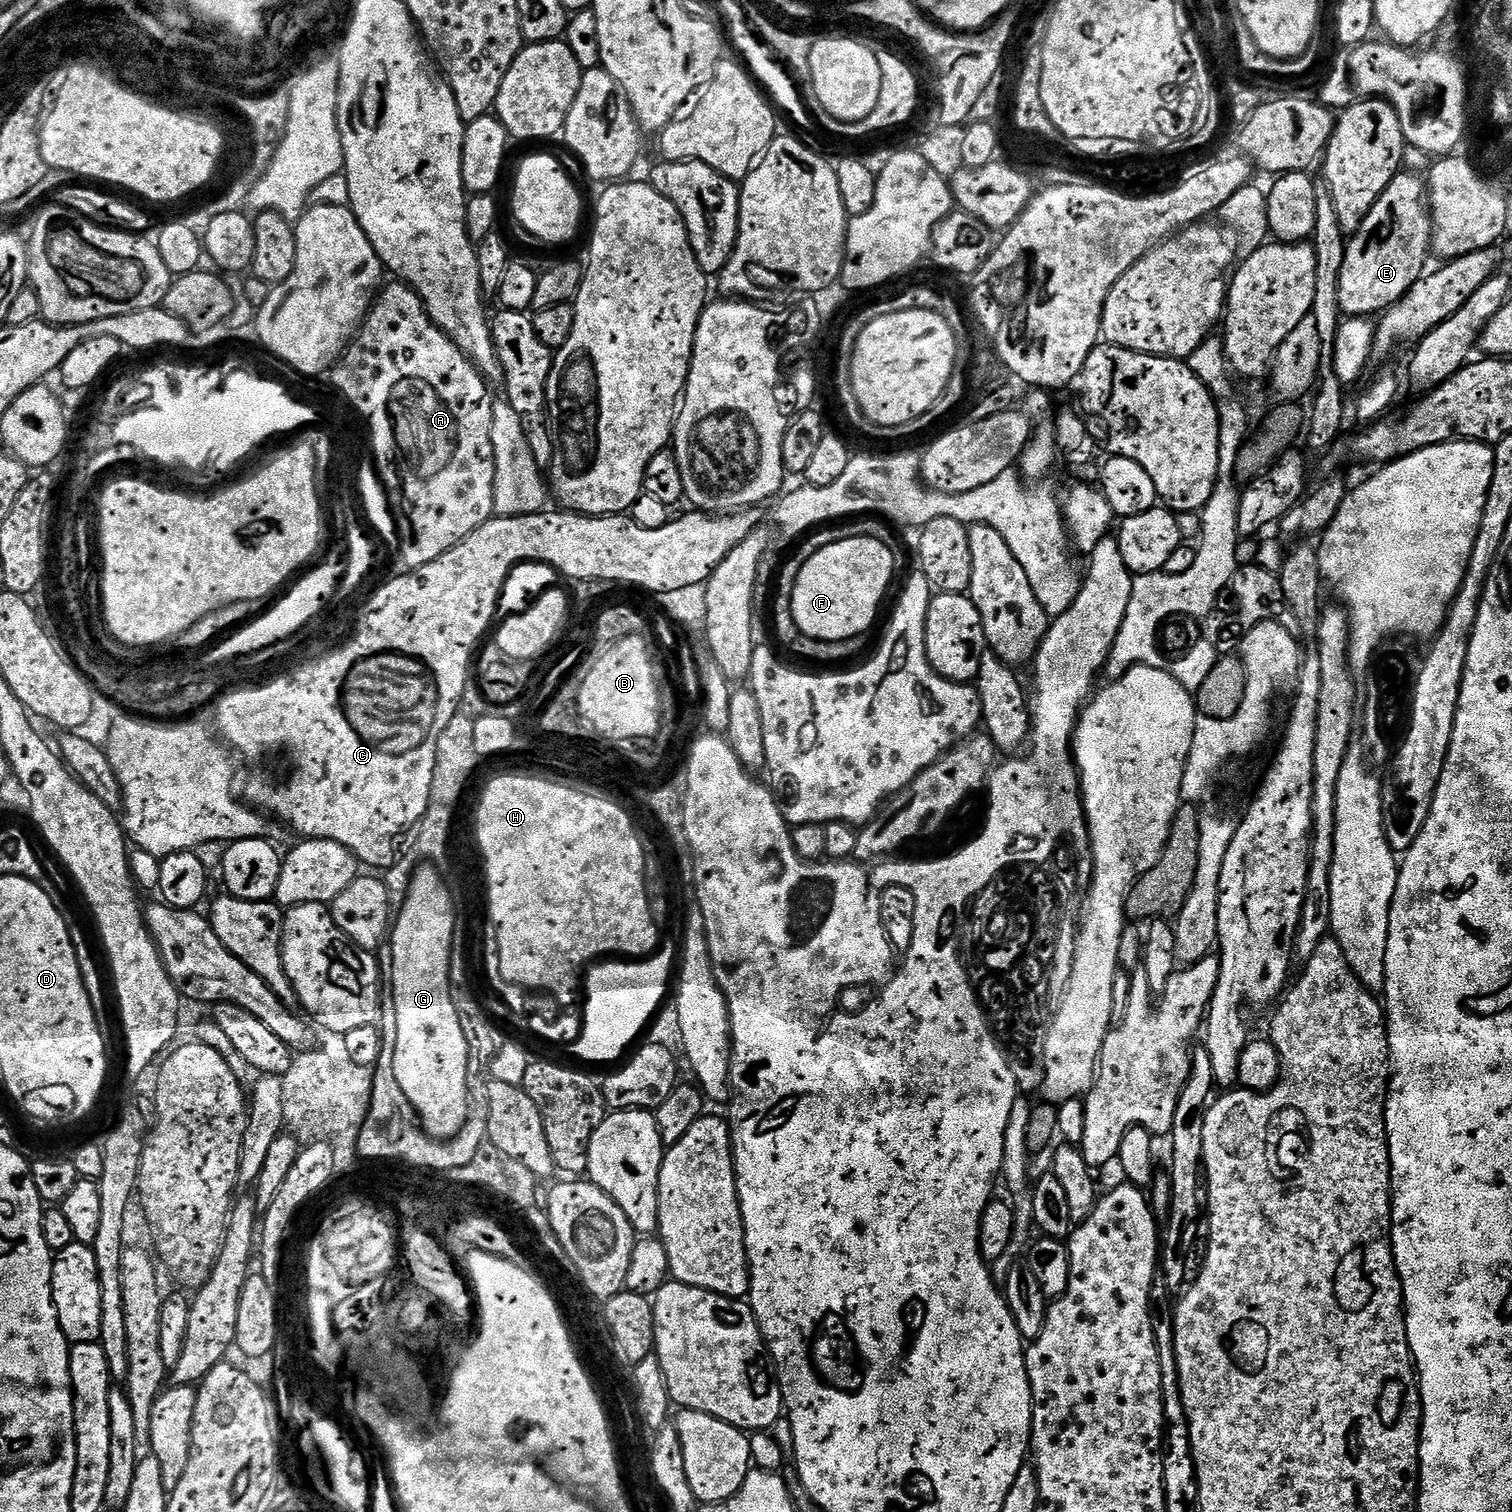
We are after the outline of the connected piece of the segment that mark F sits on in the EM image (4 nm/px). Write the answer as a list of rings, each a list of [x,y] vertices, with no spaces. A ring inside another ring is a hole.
[[[846,538],[818,550],[806,566],[798,574],[798,582],[794,582],[792,595],[792,613],[794,622],[803,636],[812,640],[853,640],[855,636],[865,635],[868,627],[876,620],[876,611],[888,592],[888,583],[892,580],[892,571],[896,568],[896,560],[892,557],[893,549],[874,538]]]

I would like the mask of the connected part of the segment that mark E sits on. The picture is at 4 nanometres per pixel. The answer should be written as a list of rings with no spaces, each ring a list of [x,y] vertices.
[[[1407,170],[1401,171],[1386,190],[1374,202],[1370,214],[1362,222],[1356,232],[1351,233],[1350,239],[1345,243],[1345,258],[1342,260],[1341,274],[1338,278],[1337,302],[1341,313],[1345,317],[1366,316],[1375,317],[1397,304],[1406,293],[1425,275],[1424,263],[1430,257],[1432,246],[1432,213],[1430,211],[1430,192],[1416,176],[1411,176]]]

